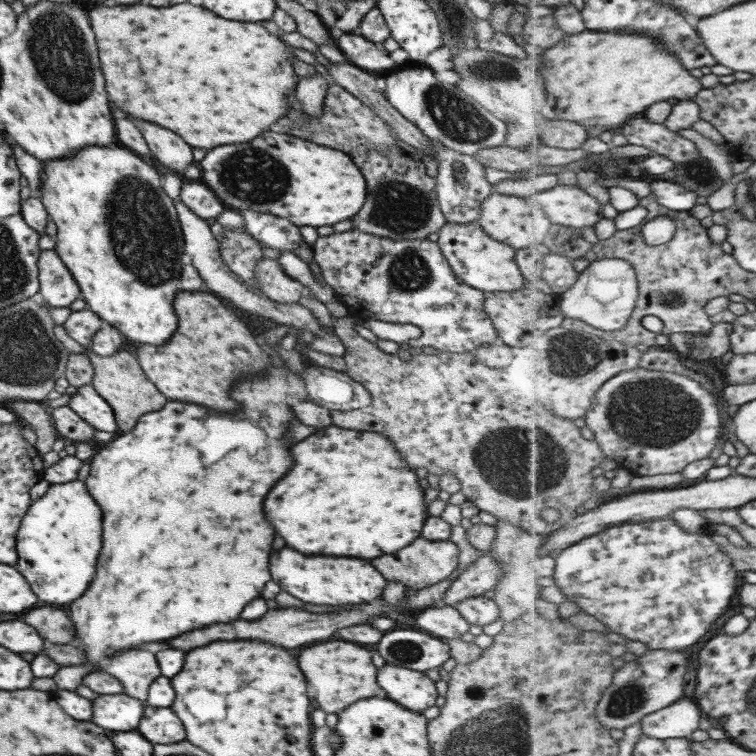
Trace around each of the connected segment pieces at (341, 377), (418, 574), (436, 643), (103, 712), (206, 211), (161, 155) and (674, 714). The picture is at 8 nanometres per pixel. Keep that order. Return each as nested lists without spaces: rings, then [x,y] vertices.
[[[312,364],[301,375],[309,400],[329,412],[356,411],[370,405],[365,387],[343,372]]]
[[[424,538],[413,540],[413,544],[389,554],[389,556],[379,556],[375,560],[371,560],[369,564],[373,564],[373,568],[385,578],[385,580],[393,580],[393,582],[401,582],[407,588],[421,590],[445,580],[458,563],[459,548],[449,539],[442,541],[430,541]]]
[[[415,628],[385,632],[375,644],[375,650],[387,664],[422,673],[439,667],[450,657],[445,640]]]
[[[126,694],[97,695],[91,700],[91,722],[110,731],[133,730],[142,715],[140,700]]]
[[[183,178],[178,200],[201,220],[209,218],[216,220],[219,217],[219,212],[226,208],[213,194],[213,191],[199,180]]]
[[[133,120],[133,124],[137,124],[141,134],[145,136],[149,154],[161,164],[161,168],[182,175],[183,170],[189,164],[193,164],[191,148],[177,134],[165,128],[157,128],[155,124],[139,122],[139,120]]]
[[[683,698],[648,714],[643,718],[641,730],[645,736],[667,740],[671,738],[690,738],[699,730],[699,722],[705,717],[700,708],[687,698]]]

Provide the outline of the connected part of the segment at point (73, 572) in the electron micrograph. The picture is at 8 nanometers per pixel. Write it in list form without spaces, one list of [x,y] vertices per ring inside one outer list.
[[[73,480],[71,482],[50,484],[45,494],[35,500],[27,514],[21,520],[21,526],[17,530],[17,572],[29,582],[33,594],[47,604],[69,604],[75,598],[79,598],[85,588],[89,586],[93,574],[95,574],[95,560],[101,548],[101,510],[93,502],[93,498],[87,494],[83,482]]]

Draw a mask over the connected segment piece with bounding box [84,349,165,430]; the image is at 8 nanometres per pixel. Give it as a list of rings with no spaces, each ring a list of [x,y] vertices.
[[[85,349],[84,355],[93,367],[91,386],[95,392],[111,406],[117,428],[129,430],[135,426],[137,418],[145,412],[159,410],[165,404],[165,396],[161,396],[155,386],[143,376],[135,356],[127,351],[115,351],[111,356],[99,356]]]

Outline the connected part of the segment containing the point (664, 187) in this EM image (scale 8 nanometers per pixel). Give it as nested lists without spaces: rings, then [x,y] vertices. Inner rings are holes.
[[[650,178],[651,192],[656,194],[658,203],[666,206],[667,210],[689,211],[697,204],[697,194],[685,190],[673,181],[652,180]]]

